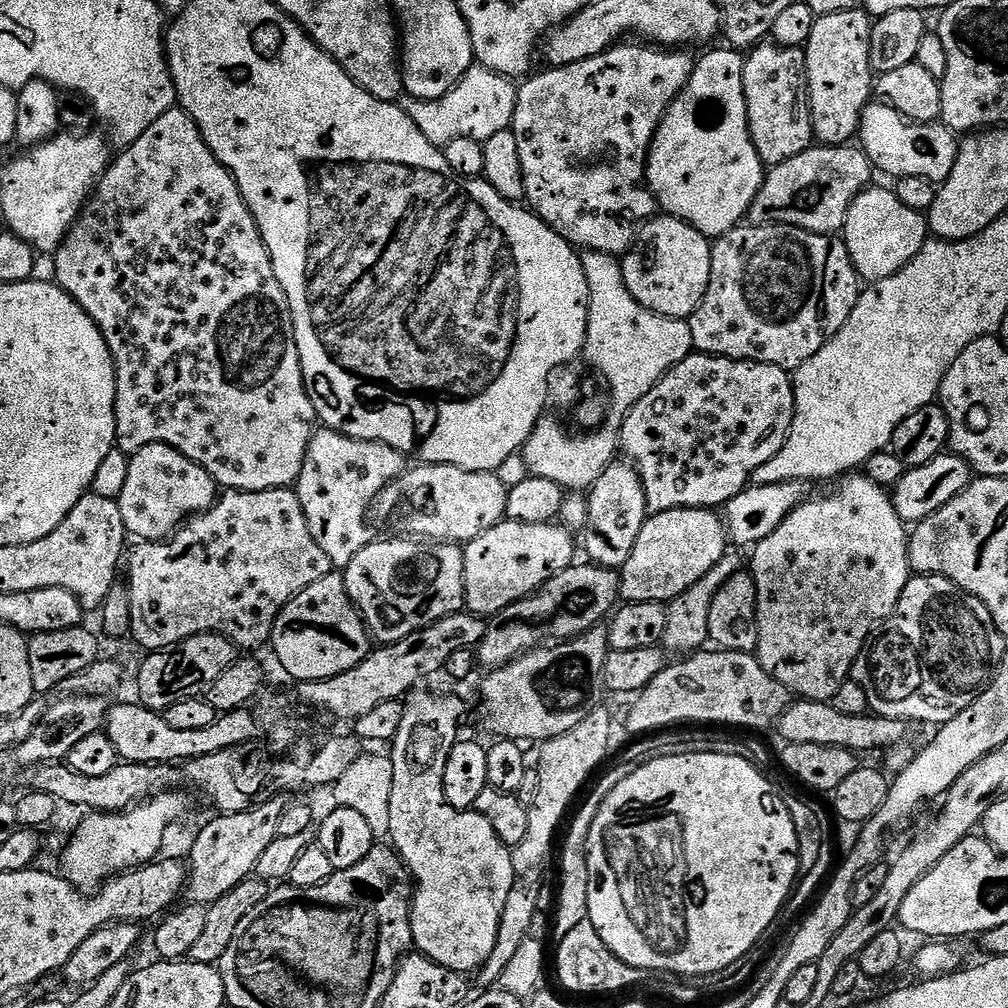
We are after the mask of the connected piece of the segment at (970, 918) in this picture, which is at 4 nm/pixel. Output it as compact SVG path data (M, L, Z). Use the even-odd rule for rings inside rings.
M976 834L972 835L972 844L964 844L964 848L954 846L954 850L950 850L934 870L927 872L910 894L906 894L899 923L904 923L920 936L928 936L924 938L975 937L1000 926L1000 908L988 908L988 904L984 904L984 892L988 892L988 868L1000 868L1000 858L988 860L988 856L980 856L980 852L988 852L988 848L976 844Z

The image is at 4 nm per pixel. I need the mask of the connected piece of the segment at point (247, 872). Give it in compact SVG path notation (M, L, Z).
M283 799L253 806L248 812L216 814L212 821L200 829L190 855L190 875L186 880L186 896L191 903L211 906L217 904L234 886L241 884L255 873L258 858L266 854L266 846L276 836L278 818L282 814Z

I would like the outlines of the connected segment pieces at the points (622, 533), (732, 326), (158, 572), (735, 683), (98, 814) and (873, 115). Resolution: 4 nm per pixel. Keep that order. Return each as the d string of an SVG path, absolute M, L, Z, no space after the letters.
M616 458L606 466L587 496L589 532L584 536L584 544L588 547L587 559L605 568L619 570L626 558L630 558L630 550L634 550L634 542L638 542L638 534L650 515L643 480L631 460Z
M752 224L747 226L748 228L744 227L732 228L725 236L719 237L712 244L712 273L708 289L704 295L704 301L697 306L696 312L688 320L692 331L692 347L697 353L705 356L725 356L731 360L753 360L759 364L777 364L779 368L795 370L802 366L802 362L818 354L818 350L822 350L826 341L834 334L838 334L838 330L842 330L846 318L850 318L854 306L860 301L862 291L860 275L857 274L856 267L852 264L843 239L833 239L831 235L816 235L804 228L796 228L793 224Z
M275 488L265 492L225 491L207 512L191 517L187 522L181 524L168 539L140 542L135 546L137 548L133 550L132 557L130 557L130 552L126 560L126 568L128 564L126 583L130 594L130 610L132 611L130 636L131 639L136 639L144 647L145 653L171 650L183 644L185 640L189 640L191 636L201 636L204 632L225 636L240 650L256 648L259 644L267 645L272 638L274 622L283 608L298 594L302 594L302 590L306 590L306 586L314 586L314 582L318 582L323 576L331 576L334 572L334 565L326 556L326 550L322 550L322 546L318 546L318 542L314 540L314 534L310 534L310 526L306 522L302 502L297 498L292 488Z
M733 652L731 654L716 654L720 656L700 656L704 654L692 654L684 660L681 664L669 663L665 668L655 676L653 680L646 685L641 698L634 706L634 710L630 711L629 725L631 731L636 734L655 734L661 730L667 730L673 726L712 726L708 724L737 724L740 728L764 728L767 724L775 725L779 721L780 715L788 708L790 703L790 693L787 688L783 688L779 682L770 675L770 673L762 667L755 655L746 652Z
M180 790L158 793L123 812L89 811L64 852L64 879L81 890L96 890L117 874L153 863L158 857L157 844L161 844L165 825L172 822L173 816L190 812L183 794Z
M887 102L872 103L865 103L860 112L858 144L873 165L879 171L881 168L882 171L889 172L892 178L917 176L926 178L937 186L943 184L954 170L956 155L960 153L957 133L943 122L918 124L914 120L907 120L897 108Z

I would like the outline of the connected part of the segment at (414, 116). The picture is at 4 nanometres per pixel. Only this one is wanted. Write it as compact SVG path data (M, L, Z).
M473 63L472 67L466 70L464 77L442 99L408 98L403 101L402 107L414 122L414 126L418 126L422 134L426 134L431 144L443 146L458 138L485 142L499 131L511 129L517 91L517 85L509 77L498 74L481 64Z

